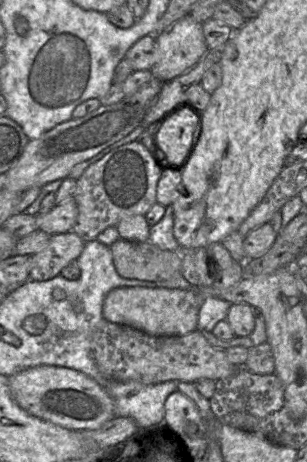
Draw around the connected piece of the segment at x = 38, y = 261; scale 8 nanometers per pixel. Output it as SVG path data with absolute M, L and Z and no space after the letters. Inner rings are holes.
M73 231L51 235L48 246L32 255L29 279L46 281L56 277L70 262L79 258L84 245L85 241Z

